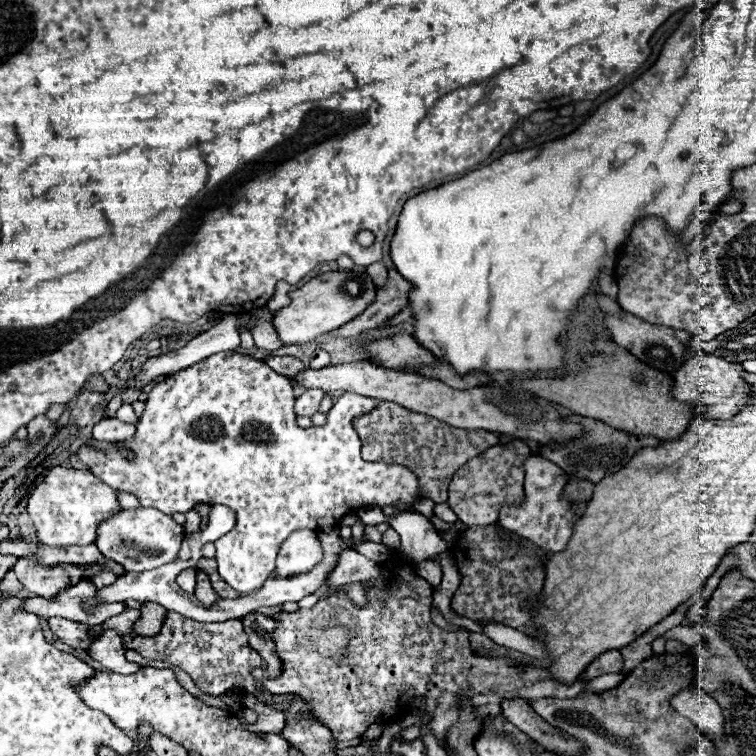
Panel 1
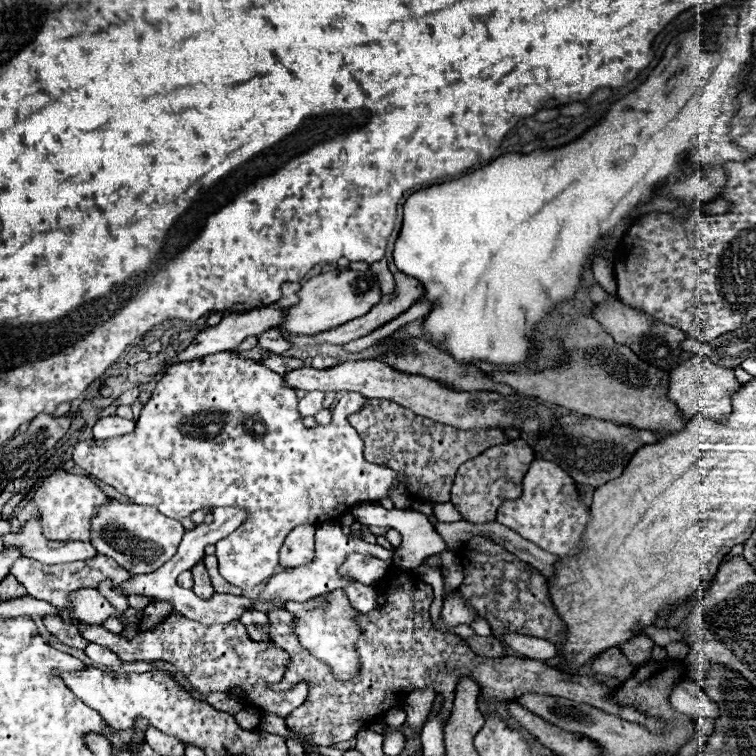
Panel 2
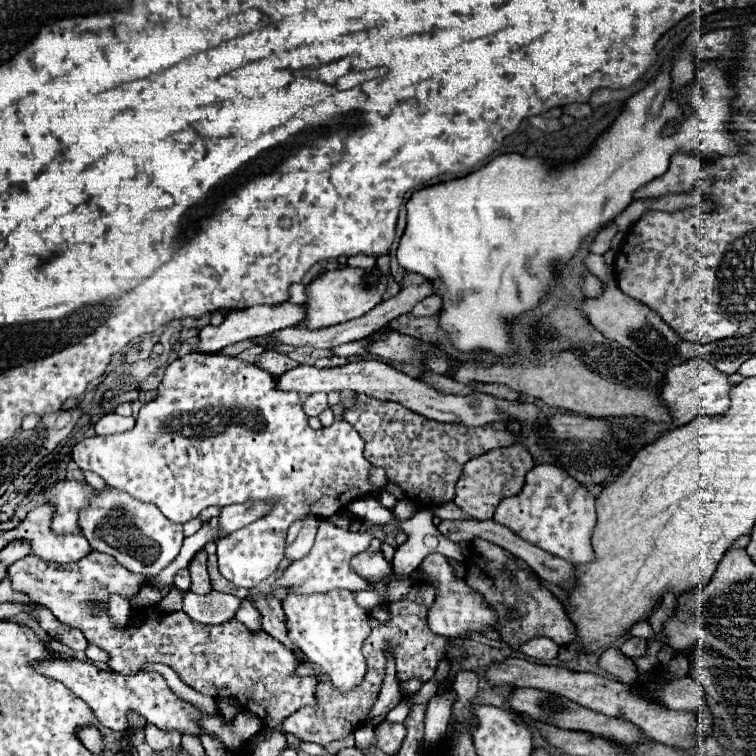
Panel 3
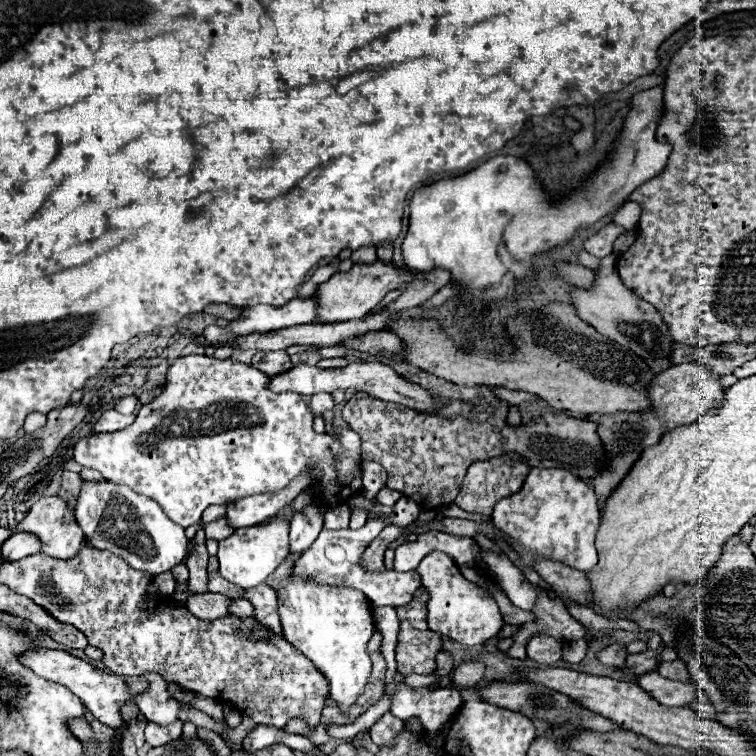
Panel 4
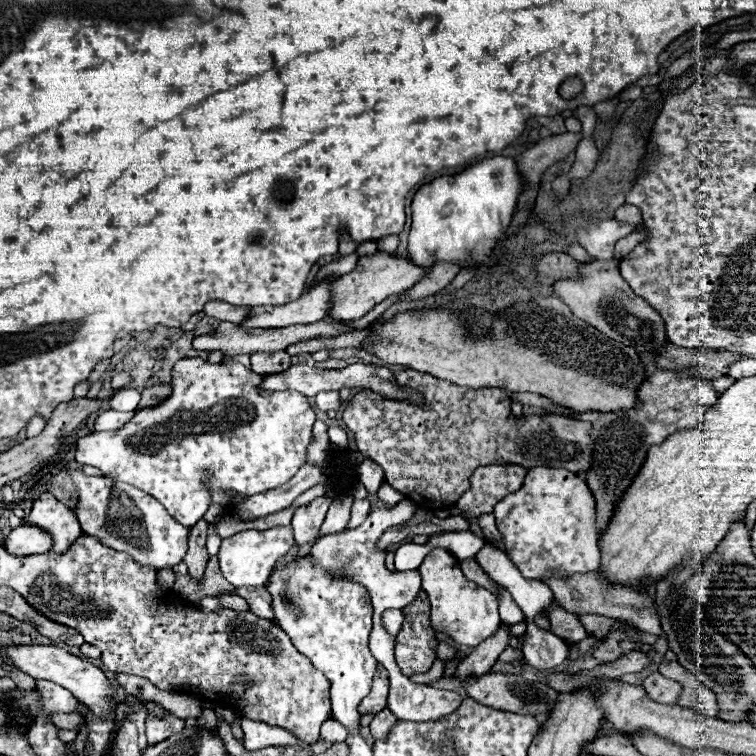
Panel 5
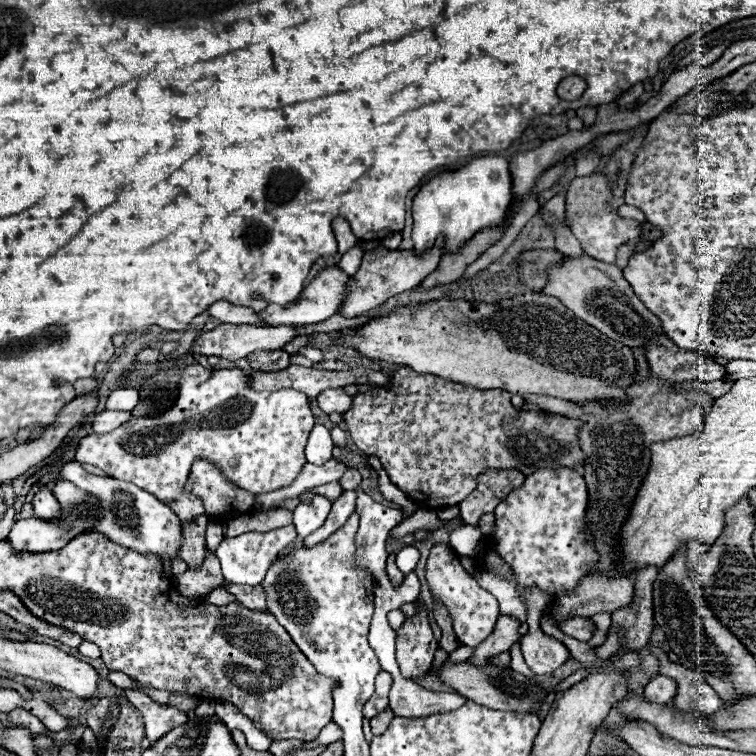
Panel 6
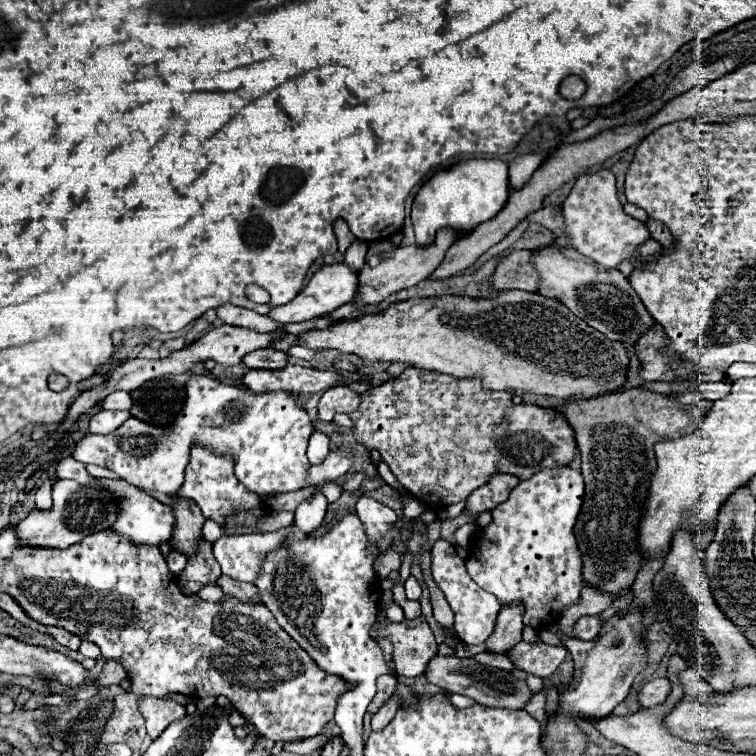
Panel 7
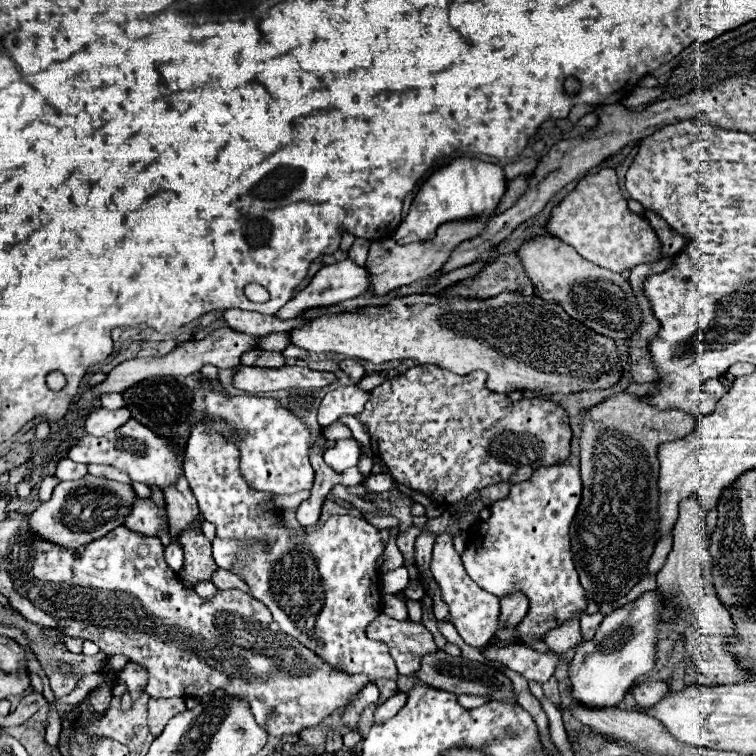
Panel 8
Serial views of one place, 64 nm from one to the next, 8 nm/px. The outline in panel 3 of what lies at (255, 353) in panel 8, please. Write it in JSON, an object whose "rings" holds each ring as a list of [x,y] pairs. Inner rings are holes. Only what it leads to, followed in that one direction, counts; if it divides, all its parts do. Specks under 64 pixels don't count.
{"rings":[[[266,350],[266,352],[262,352],[260,356],[256,356],[254,364],[256,364],[258,368],[274,374],[274,376],[280,376],[280,374],[288,372],[290,368],[296,368],[296,366],[298,366],[292,358],[288,358],[286,354],[280,354],[280,352],[276,352],[276,350]]]}

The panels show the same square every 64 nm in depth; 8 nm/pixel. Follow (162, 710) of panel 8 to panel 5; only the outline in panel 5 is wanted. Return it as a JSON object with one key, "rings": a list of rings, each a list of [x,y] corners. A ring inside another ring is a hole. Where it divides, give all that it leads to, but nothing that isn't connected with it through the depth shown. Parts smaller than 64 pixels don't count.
{"rings":[[[152,714],[146,716],[146,738],[150,746],[158,744],[160,740],[166,740],[168,736],[172,736],[172,732],[180,732],[180,728],[184,728],[184,720],[174,714],[168,714],[164,718]]]}

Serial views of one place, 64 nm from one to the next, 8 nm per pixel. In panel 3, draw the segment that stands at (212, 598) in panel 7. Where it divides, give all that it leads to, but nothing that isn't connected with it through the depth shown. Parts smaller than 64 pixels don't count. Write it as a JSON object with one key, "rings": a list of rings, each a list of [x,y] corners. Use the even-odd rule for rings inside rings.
{"rings":[[[242,600],[238,612],[236,612],[236,620],[244,622],[250,630],[258,630],[262,624],[260,624],[260,614],[256,612],[254,604],[248,602],[248,600]]]}

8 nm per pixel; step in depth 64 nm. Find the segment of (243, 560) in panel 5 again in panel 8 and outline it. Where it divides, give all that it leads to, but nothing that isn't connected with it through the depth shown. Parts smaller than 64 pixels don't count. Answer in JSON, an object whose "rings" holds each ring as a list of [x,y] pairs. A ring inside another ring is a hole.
{"rings":[[[216,537],[212,541],[212,556],[216,560],[216,564],[224,570],[232,570],[234,554],[242,545],[243,542],[238,540],[222,540]]]}

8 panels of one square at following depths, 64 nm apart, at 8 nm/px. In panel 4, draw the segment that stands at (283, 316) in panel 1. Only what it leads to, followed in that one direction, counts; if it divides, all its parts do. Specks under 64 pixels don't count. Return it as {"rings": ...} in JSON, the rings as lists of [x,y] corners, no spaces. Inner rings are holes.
{"rings":[[[374,260],[370,264],[354,264],[348,272],[334,274],[328,282],[320,284],[318,294],[318,320],[316,322],[348,322],[364,318],[380,300],[392,292],[402,290],[414,280],[414,270],[410,268],[396,268],[392,262],[384,264],[382,260]]]}

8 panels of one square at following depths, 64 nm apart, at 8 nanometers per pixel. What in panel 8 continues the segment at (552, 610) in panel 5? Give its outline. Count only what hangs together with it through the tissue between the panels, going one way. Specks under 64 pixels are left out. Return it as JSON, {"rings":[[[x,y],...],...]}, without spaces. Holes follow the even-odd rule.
{"rings":[[[596,612],[596,614],[582,614],[580,616],[580,630],[582,630],[582,636],[584,640],[592,640],[600,622],[602,622],[604,614],[602,612]]]}

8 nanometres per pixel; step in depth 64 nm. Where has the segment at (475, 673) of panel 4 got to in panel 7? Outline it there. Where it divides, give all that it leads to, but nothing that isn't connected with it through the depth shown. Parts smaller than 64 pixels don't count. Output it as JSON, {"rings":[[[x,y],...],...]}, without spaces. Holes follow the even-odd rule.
{"rings":[[[504,604],[498,614],[496,628],[486,640],[486,652],[506,652],[508,648],[516,646],[522,640],[522,616],[522,604]]]}

